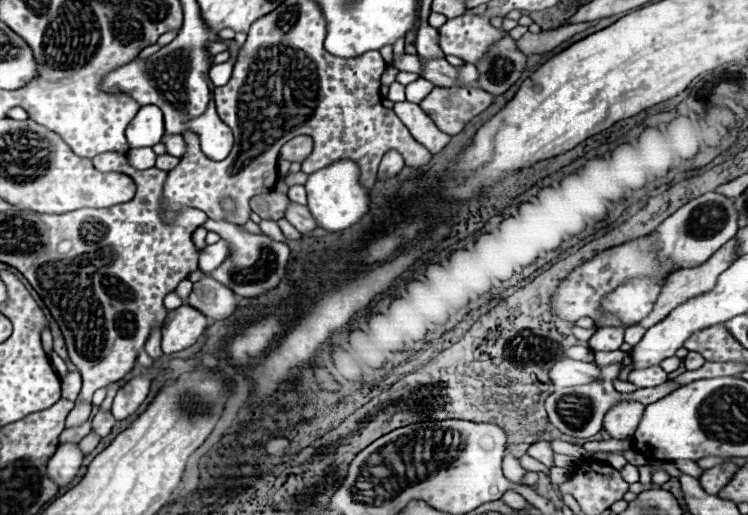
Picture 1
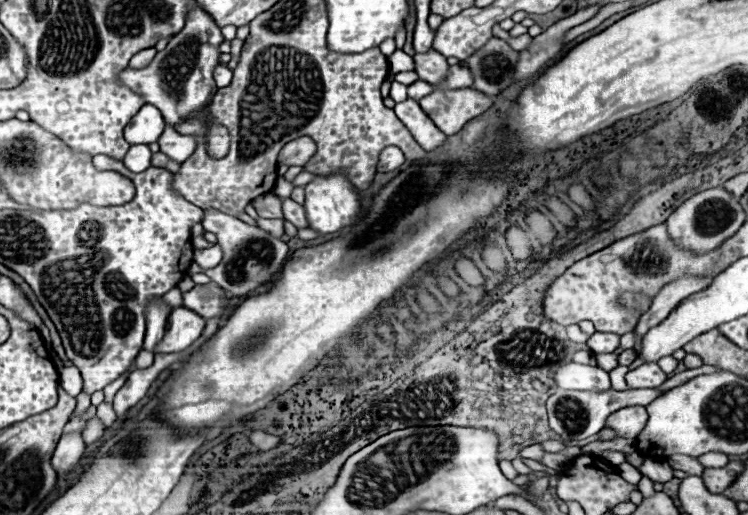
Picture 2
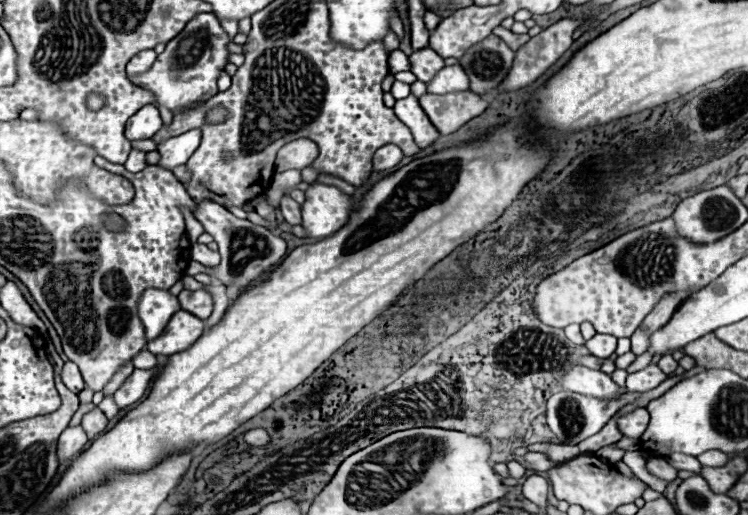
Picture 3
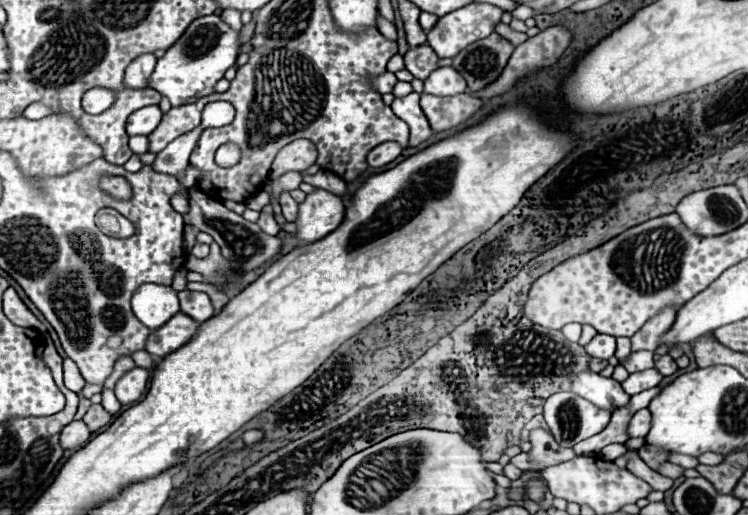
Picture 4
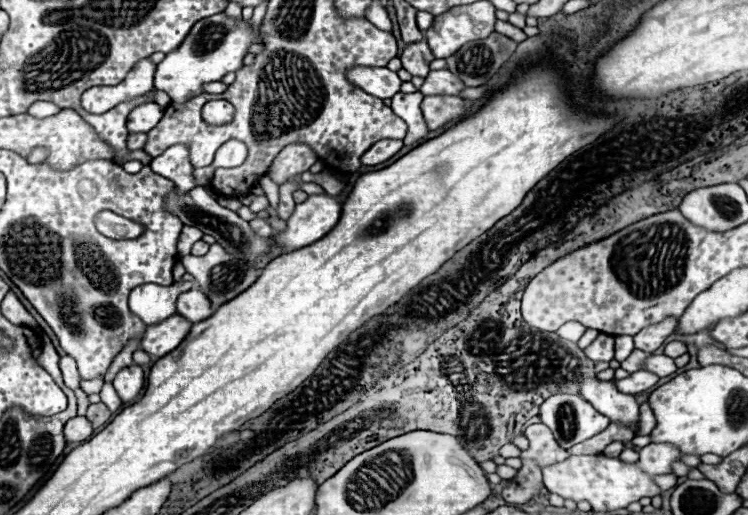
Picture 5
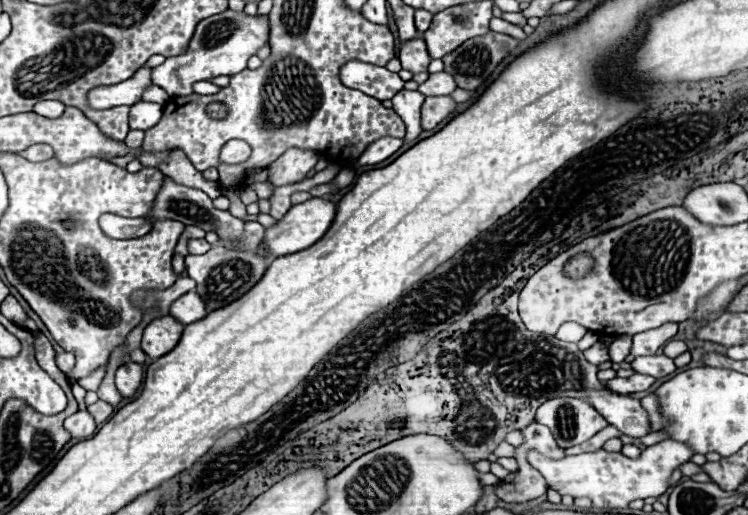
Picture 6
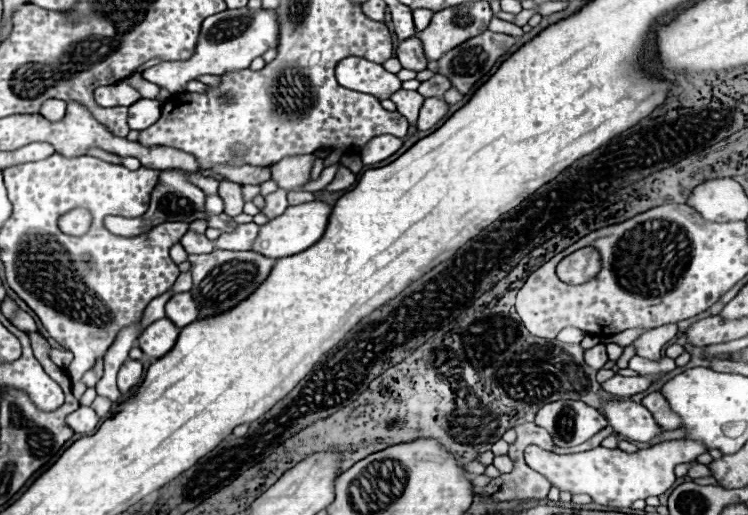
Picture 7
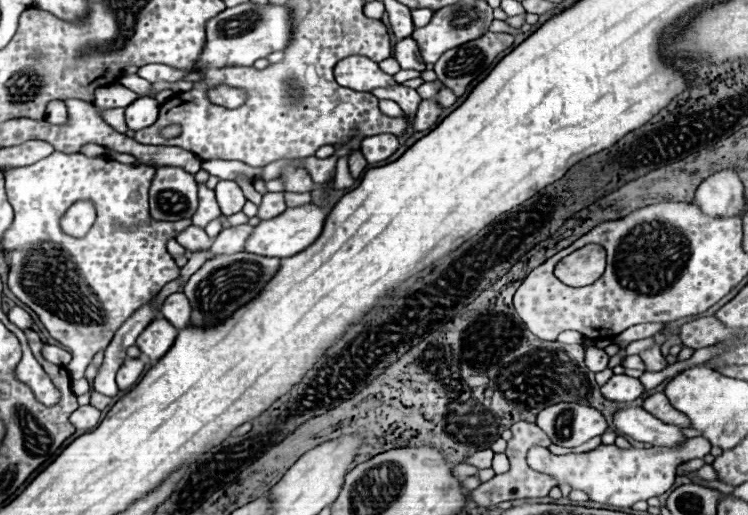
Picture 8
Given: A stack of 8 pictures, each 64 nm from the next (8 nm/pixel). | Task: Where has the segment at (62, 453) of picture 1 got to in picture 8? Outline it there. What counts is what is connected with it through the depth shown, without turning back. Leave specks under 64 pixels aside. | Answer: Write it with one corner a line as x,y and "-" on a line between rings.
80,406
76,412
72,412
70,422
78,428
78,430
92,430
102,418
102,412
96,410
94,406

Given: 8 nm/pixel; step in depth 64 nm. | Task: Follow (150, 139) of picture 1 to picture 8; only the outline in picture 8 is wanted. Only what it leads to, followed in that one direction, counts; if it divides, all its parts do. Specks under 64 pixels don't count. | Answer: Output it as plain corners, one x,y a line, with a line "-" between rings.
150,96
138,98
138,102
134,102
134,106
126,106
128,128
142,130
142,128
152,126
158,118
158,108
160,108
160,104
154,98
150,98

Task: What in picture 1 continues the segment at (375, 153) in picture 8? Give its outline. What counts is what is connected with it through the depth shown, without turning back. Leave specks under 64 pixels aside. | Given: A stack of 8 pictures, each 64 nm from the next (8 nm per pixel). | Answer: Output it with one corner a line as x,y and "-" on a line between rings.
388,150
380,162
380,170
378,170
378,178
384,180
384,178
390,178
390,176
396,176
400,170
404,168
404,160
402,160
402,154
398,154
396,150

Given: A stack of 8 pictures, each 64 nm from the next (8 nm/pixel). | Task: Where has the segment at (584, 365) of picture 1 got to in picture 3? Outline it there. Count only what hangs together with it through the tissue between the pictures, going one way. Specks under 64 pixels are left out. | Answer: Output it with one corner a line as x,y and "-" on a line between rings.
574,366
564,376
562,386
564,386
564,390
584,394
590,398
598,398
598,400
620,398
626,392
616,382
612,382
612,378
608,374
604,374
602,370
590,370
586,366

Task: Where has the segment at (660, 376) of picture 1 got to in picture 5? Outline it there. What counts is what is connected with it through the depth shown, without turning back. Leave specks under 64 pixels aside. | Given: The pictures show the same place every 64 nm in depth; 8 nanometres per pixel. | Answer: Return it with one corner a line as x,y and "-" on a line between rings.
638,370
638,372
630,374
628,378
614,380
616,388
624,394
640,394
640,392
652,388
656,382
658,382
658,376
652,372
646,372
646,370

